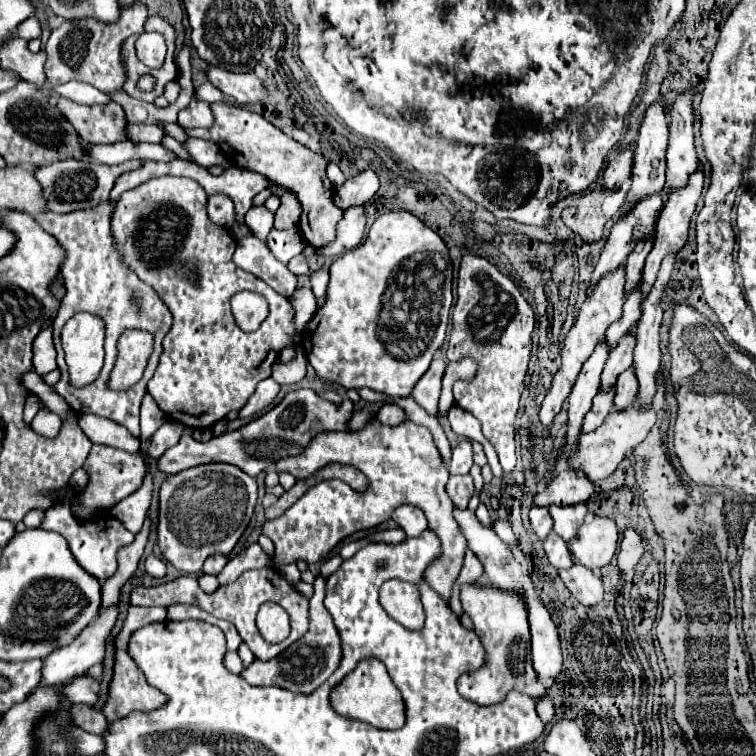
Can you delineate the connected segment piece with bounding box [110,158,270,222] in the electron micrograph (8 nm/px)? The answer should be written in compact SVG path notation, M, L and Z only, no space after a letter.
M176 158L176 160L172 160L172 162L152 162L152 160L146 160L144 166L142 166L140 170L122 174L120 180L116 180L116 184L114 184L112 192L110 192L110 198L112 198L112 202L116 202L126 190L140 186L142 182L146 182L146 180L150 180L150 178L154 178L154 176L166 176L166 174L170 174L170 176L186 176L186 178L196 180L196 182L206 190L208 196L212 196L212 194L226 194L228 198L234 200L234 206L236 206L236 220L238 220L238 222L244 222L244 214L250 210L254 196L270 184L268 179L264 178L262 175L248 172L248 170L240 170L238 166L230 166L230 168L226 168L220 176L214 176L214 174L210 174L206 168L202 168L202 166L194 164L194 162L188 162L188 160L184 162L184 160L180 160L180 158Z

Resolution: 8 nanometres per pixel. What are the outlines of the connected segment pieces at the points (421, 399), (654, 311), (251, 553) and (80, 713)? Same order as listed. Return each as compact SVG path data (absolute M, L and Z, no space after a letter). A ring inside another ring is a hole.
M438 354L428 372L420 378L420 382L416 382L414 390L412 390L412 398L430 414L436 416L438 412L438 396L440 396L440 380L446 368L446 360L442 358L442 354Z
M668 256L664 258L662 262L662 268L660 268L660 274L658 274L658 280L650 292L650 296L644 300L644 312L640 316L640 324L638 324L638 334L636 334L636 350L634 350L634 370L636 370L636 378L638 378L638 384L640 384L640 390L638 390L638 396L636 396L636 402L638 402L638 408L640 410L646 410L650 404L652 404L652 398L656 394L656 372L660 368L660 336L658 336L658 328L660 328L660 322L662 322L662 308L660 308L660 298L662 298L662 292L664 292L664 286L668 284L670 280L670 272L672 272L672 266L674 266L674 256Z
M256 542L244 548L238 556L234 556L226 568L220 572L218 576L218 582L224 586L224 584L230 584L234 582L244 570L260 569L266 566L270 566L272 558L269 557Z
M70 704L70 714L74 718L74 724L90 734L102 734L106 730L106 718L92 706L78 706Z

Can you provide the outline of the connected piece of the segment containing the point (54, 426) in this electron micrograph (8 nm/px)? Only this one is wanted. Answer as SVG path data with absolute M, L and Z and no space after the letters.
M44 406L44 410L40 410L40 412L36 414L36 418L32 420L32 428L34 428L38 434L46 436L46 438L54 438L54 436L58 434L58 430L60 430L60 424L62 424L60 416L54 414L52 410L48 410L46 406Z

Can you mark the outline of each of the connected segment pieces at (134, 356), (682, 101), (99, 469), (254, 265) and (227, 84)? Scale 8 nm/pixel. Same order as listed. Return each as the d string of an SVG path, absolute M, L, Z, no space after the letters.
M124 330L118 338L118 356L116 366L112 368L108 388L110 390L128 390L134 380L142 378L144 366L153 351L153 336L144 330Z
M680 94L670 112L670 142L666 154L666 184L662 190L662 202L668 202L672 190L680 190L688 184L688 178L698 170L698 158L694 150L694 112L692 96Z
M94 444L86 462L84 470L88 472L88 484L78 492L78 502L84 508L90 510L110 510L126 496L134 494L142 486L142 478L146 472L146 466L142 462L140 454L130 454L112 446L100 446Z
M248 236L238 242L234 262L238 268L252 272L286 298L292 296L294 288L298 286L298 276L294 276L284 264L276 262L268 246L256 236Z
M208 66L206 76L226 96L234 96L238 104L260 102L266 98L266 90L254 72L232 74L228 70L220 70L218 66Z

